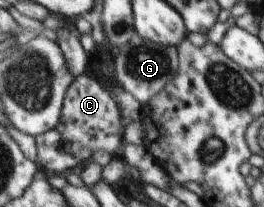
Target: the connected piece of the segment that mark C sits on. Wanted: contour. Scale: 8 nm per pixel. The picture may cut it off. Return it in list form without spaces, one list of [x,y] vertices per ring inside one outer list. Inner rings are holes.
[[[88,73],[76,76],[65,93],[62,113],[56,127],[35,137],[37,163],[46,171],[58,174],[88,161],[98,150],[113,155],[120,153],[125,127],[119,105],[108,89]]]

